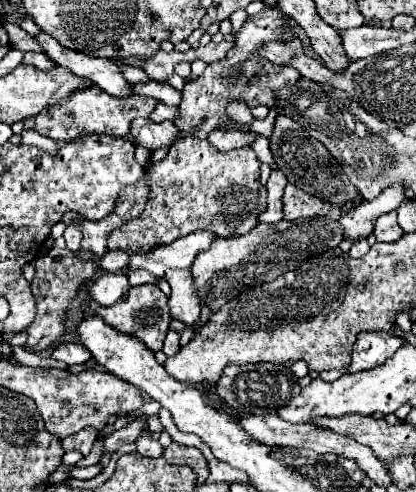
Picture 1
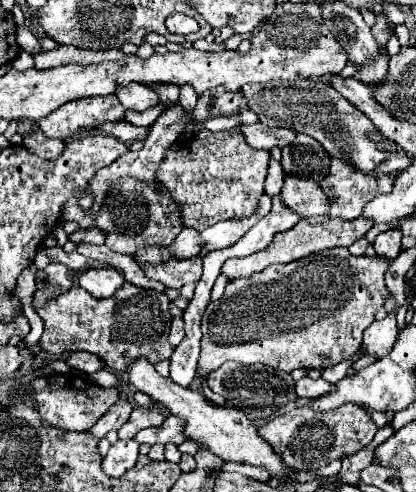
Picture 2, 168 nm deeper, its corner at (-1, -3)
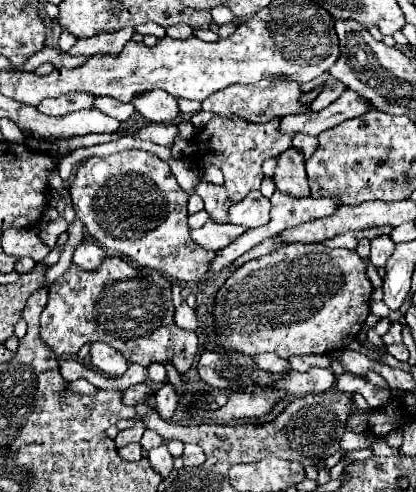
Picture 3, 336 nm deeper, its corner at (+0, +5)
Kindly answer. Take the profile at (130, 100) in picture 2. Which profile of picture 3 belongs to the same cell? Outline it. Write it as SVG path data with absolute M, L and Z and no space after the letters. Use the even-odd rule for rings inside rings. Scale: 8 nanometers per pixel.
M144 92L136 96L132 104L150 122L174 122L180 116L178 102L174 96L168 96L168 92Z

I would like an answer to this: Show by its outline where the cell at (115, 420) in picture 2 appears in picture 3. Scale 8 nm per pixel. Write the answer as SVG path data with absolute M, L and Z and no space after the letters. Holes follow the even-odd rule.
M136 384L136 386L130 386L126 392L124 392L124 404L128 406L136 406L138 400L144 402L148 396L152 396L152 388L148 384Z

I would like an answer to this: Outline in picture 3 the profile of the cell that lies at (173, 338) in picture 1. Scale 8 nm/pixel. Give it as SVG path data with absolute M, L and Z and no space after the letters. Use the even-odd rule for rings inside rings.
M172 284L172 294L174 294L174 320L180 328L184 330L196 330L198 328L198 318L196 318L196 310L190 308L186 304L186 300L180 296L180 286L178 284Z

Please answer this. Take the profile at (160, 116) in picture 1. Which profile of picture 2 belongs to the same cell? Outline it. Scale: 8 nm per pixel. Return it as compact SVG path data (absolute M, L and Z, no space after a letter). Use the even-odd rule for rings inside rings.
M155 104L153 108L147 108L145 112L131 112L131 110L127 110L125 112L125 120L127 122L131 122L131 124L137 124L137 126L151 126L159 116L161 116L161 112L165 110L165 104Z

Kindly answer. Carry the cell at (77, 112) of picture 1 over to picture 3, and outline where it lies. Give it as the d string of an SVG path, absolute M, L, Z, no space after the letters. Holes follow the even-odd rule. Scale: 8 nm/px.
M74 92L74 94L60 96L60 98L44 98L36 110L46 116L66 116L70 112L76 112L82 108L92 108L92 106L94 106L94 96Z

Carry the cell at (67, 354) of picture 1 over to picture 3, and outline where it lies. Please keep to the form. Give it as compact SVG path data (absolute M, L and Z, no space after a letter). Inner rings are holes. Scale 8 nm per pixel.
M94 342L90 356L92 356L92 366L96 370L104 372L106 376L118 378L128 370L128 362L124 360L124 356L116 348L110 348L108 344Z

